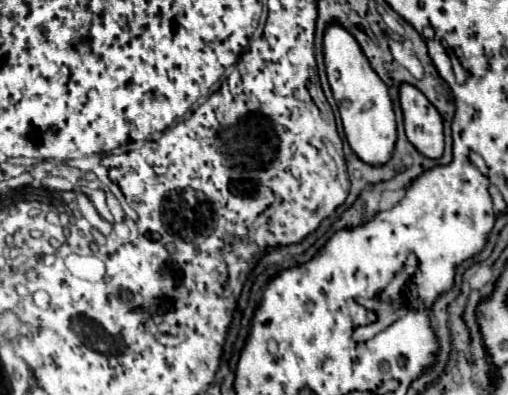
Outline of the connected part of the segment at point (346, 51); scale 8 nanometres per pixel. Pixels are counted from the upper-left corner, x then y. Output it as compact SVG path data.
M338 21L328 23L324 29L324 65L352 151L370 165L386 163L392 157L396 143L396 119L388 87L370 67L358 41Z

